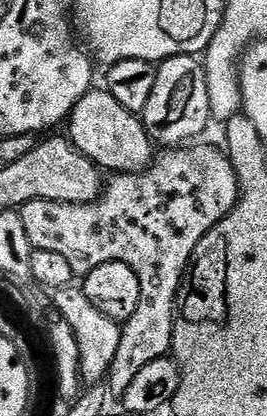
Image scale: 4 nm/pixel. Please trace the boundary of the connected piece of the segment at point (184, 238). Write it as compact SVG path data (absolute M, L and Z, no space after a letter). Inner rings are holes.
M201 144L162 152L165 154L161 161L160 157L154 160L144 175L114 176L113 182L104 186L101 196L86 205L32 201L19 211L23 228L27 230L27 239L31 239L33 248L63 255L78 278L84 279L88 273L95 271L95 267L103 267L103 263L127 263L127 267L139 275L139 307L131 319L122 324L119 348L115 351L114 362L107 376L108 392L112 398L119 399L126 393L128 385L139 375L140 368L170 354L179 290L186 280L197 245L237 205L237 173L228 156L222 150L220 153L209 145Z

